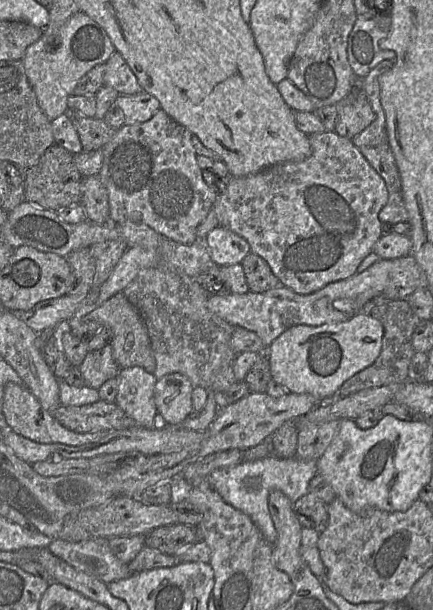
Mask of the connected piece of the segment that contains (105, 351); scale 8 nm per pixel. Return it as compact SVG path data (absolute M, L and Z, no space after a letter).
M110 343L99 350L88 352L78 368L85 386L96 390L107 380L116 378L120 371L112 357Z

